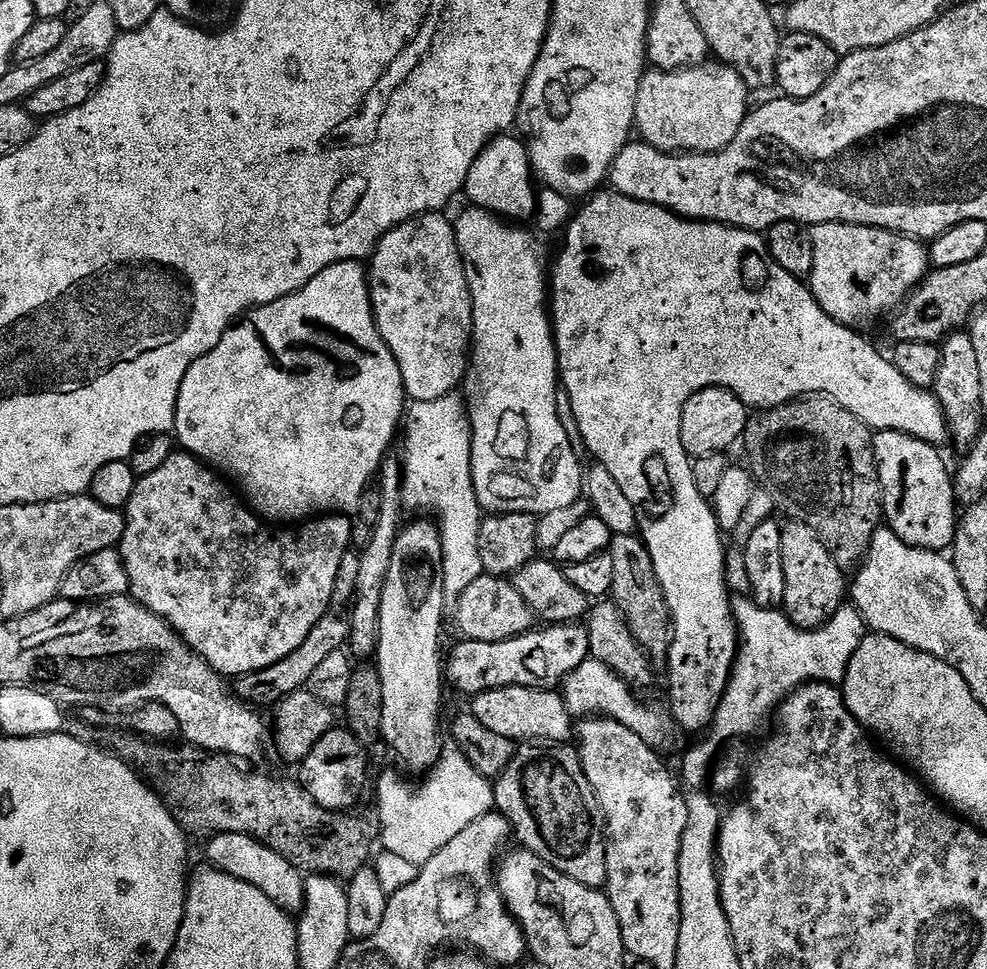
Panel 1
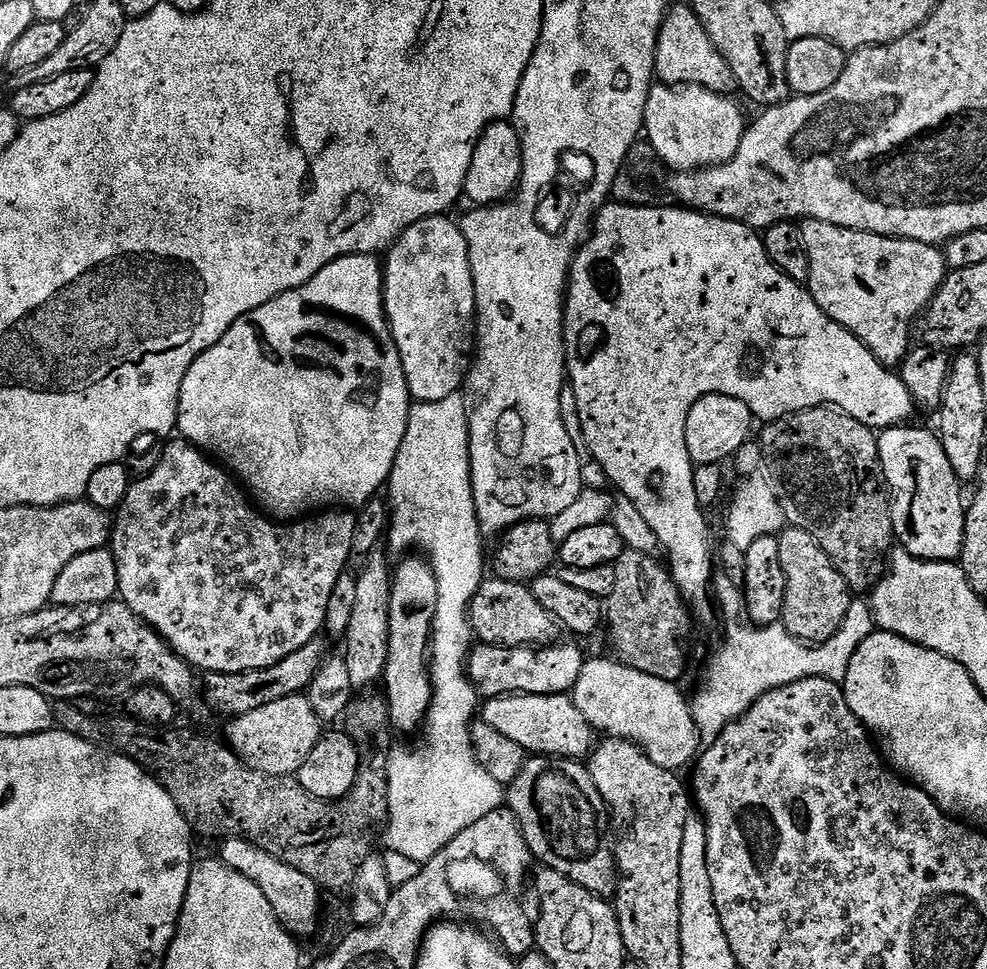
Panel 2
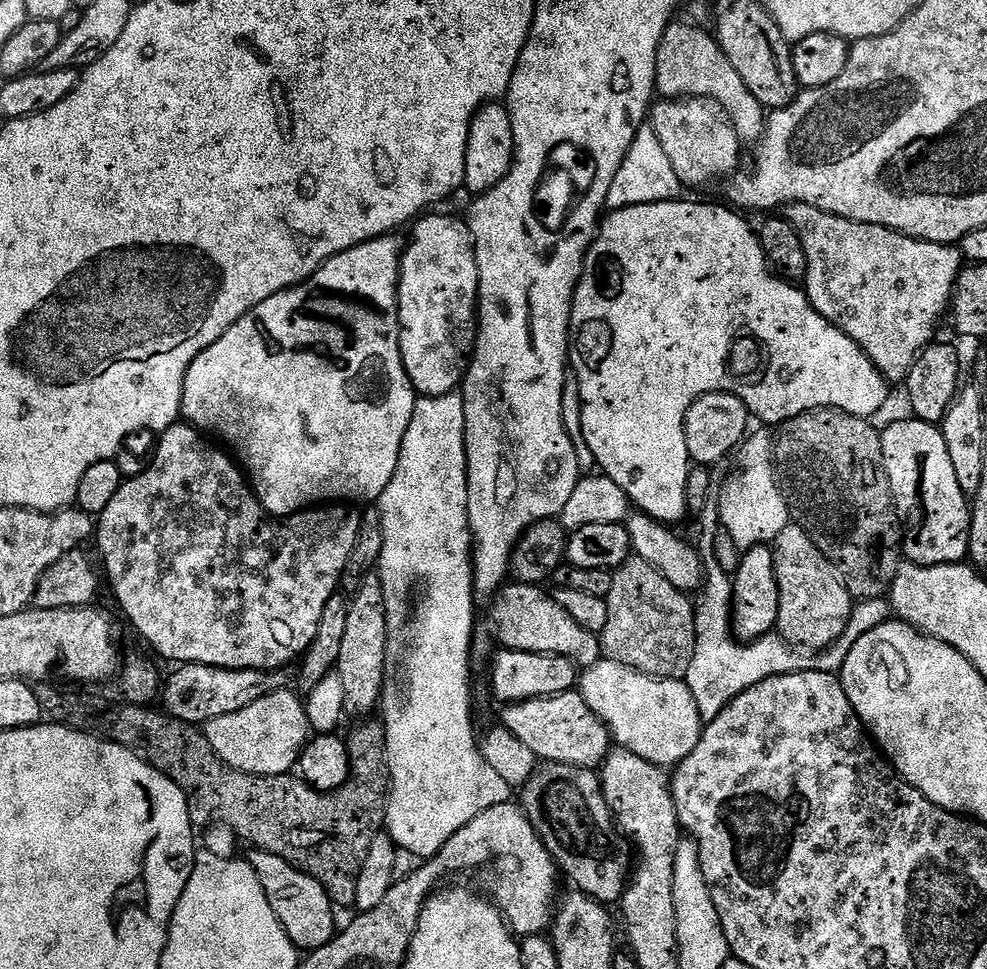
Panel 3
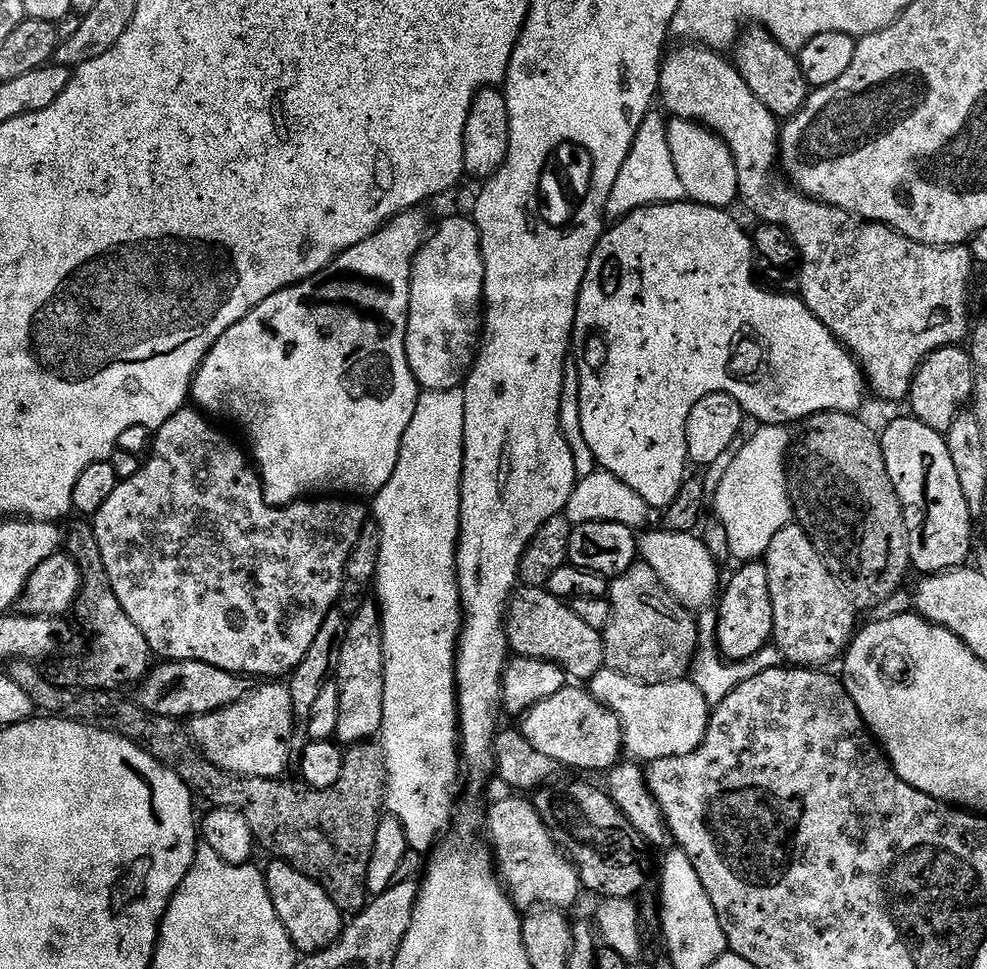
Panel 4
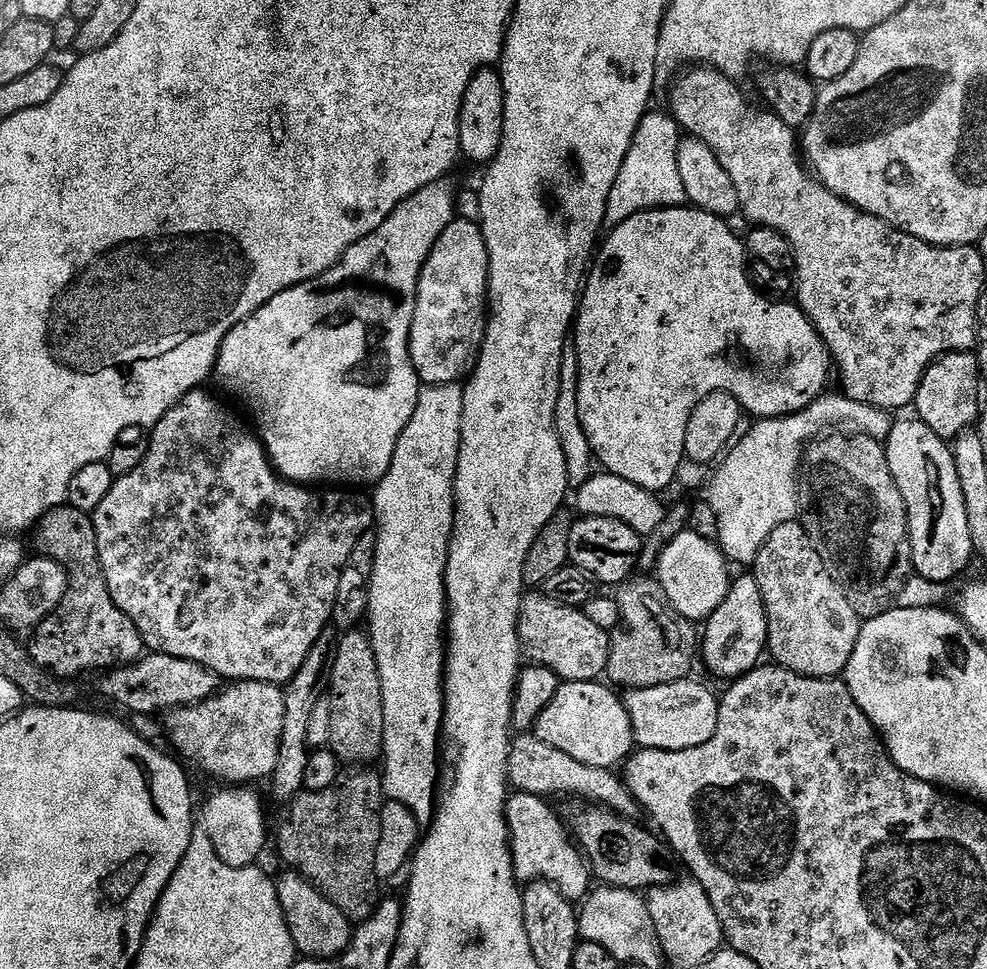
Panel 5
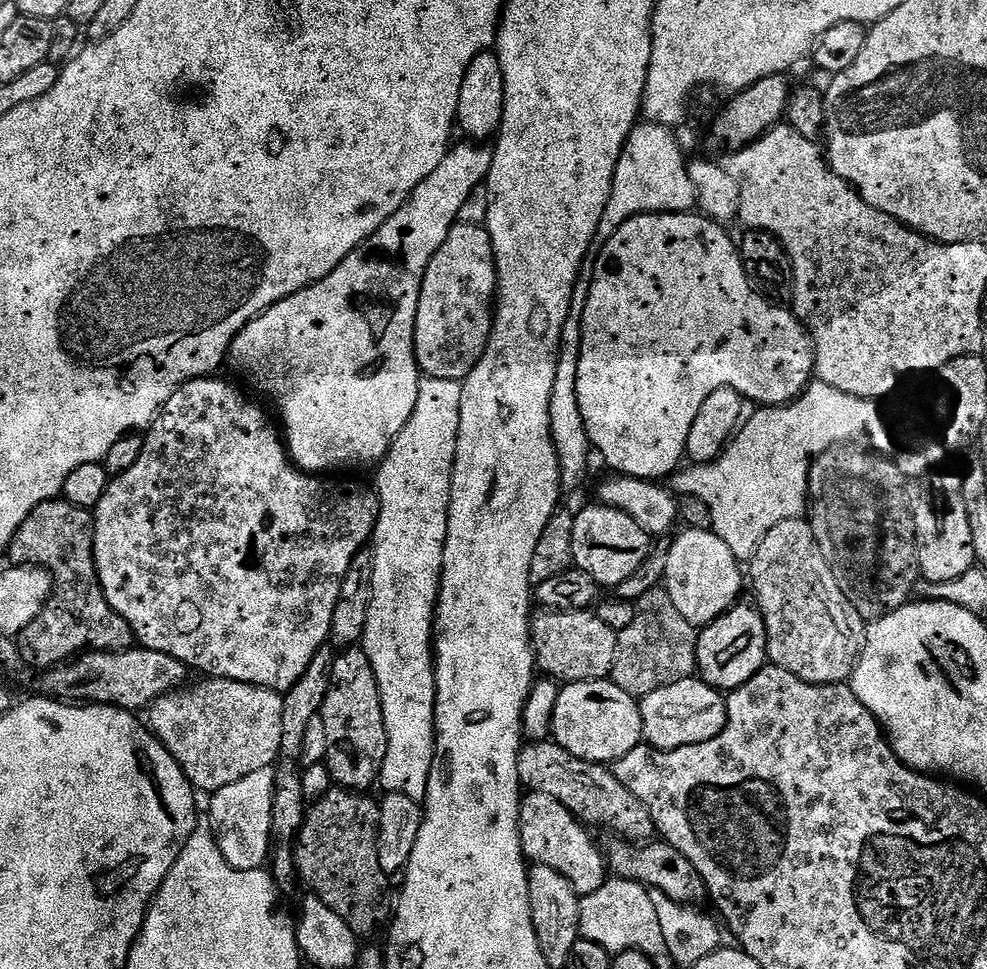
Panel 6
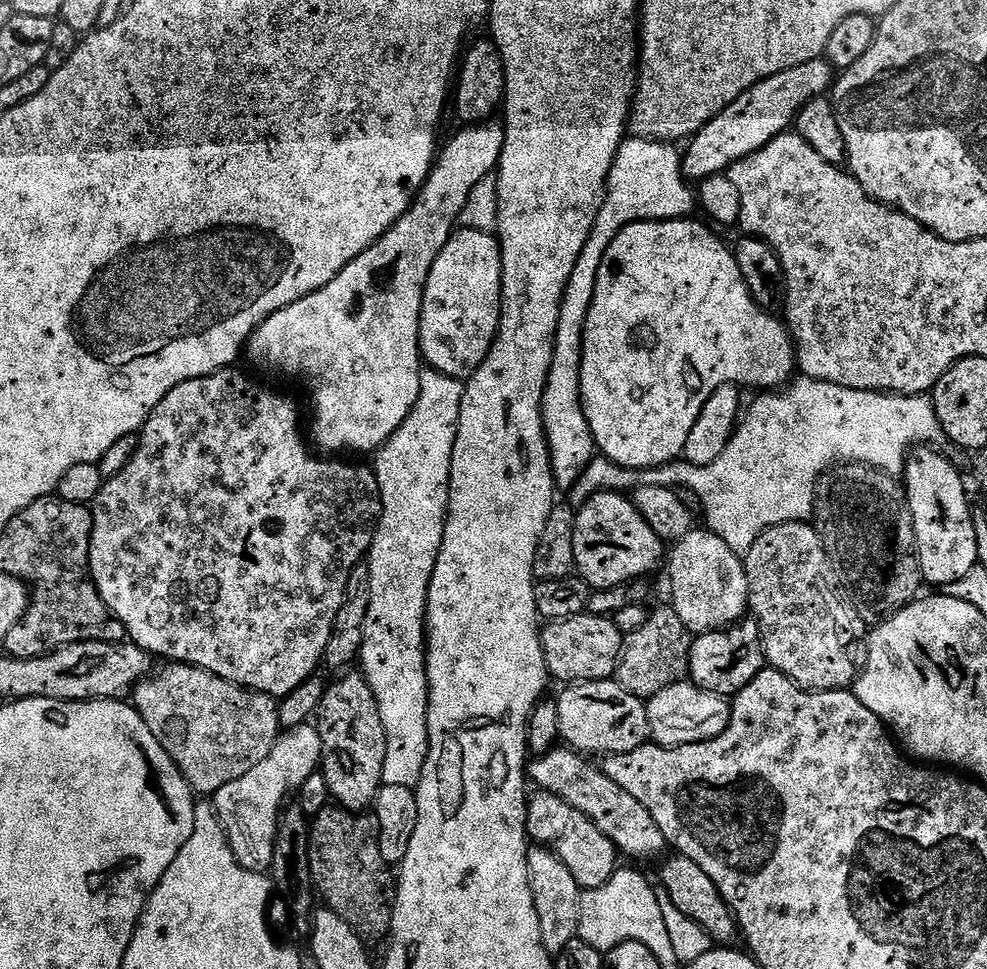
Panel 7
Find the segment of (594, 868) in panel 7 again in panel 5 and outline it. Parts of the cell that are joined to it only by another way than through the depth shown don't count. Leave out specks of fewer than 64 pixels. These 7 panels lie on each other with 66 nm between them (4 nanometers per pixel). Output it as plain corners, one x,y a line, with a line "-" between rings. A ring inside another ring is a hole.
513,791
504,806
508,819
508,844
512,847
512,865
521,882
546,880
567,900
580,902
594,884
584,853
570,839
565,821
556,817
545,797

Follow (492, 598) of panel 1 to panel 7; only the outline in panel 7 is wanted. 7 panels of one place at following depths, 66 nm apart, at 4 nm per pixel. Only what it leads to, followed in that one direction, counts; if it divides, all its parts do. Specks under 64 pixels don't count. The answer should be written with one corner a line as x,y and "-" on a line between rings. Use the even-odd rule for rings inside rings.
591,614
545,623
540,633
540,641
542,642
549,677
553,681
565,680
563,683
568,686
613,679
625,649
625,633
621,632
616,625
615,619

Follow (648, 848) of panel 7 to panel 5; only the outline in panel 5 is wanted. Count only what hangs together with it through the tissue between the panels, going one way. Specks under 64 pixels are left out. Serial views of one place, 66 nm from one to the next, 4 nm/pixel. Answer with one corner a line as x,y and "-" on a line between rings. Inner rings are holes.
520,734
513,739
508,751
508,783
517,792
545,798
577,796
577,801
598,804
627,818
639,817
642,812
627,784
613,769
586,766
586,762
577,762
575,758
570,758
570,754
562,754
562,750
546,746
546,742
534,734

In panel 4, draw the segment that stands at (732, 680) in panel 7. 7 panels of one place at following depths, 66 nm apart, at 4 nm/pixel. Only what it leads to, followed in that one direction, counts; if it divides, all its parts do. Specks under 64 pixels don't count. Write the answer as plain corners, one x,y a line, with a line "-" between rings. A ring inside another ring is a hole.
744,562
732,577
727,577
719,597
716,613
716,647
731,662
754,658
769,647
774,630
774,602
770,602
770,574
762,562

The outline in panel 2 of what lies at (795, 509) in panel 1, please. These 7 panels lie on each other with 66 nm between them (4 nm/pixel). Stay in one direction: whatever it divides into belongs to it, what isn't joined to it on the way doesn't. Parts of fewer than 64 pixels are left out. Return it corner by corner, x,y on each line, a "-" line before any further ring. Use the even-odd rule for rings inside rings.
831,406
807,408
765,423
761,428
764,429
758,437
760,455
763,463
768,463
767,475
774,485
775,495
780,497
785,521
812,535
814,542
826,550
830,562
834,562
838,574
842,574
853,593
864,594
875,588
894,548
892,501
878,454
877,433

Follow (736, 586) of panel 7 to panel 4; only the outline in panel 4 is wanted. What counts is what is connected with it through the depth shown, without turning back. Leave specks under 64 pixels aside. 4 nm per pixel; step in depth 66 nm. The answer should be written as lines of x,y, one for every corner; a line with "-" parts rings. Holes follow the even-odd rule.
645,531
638,540
638,556
656,572
666,590
689,610
704,610
717,599
722,588
718,563
699,535
690,532

